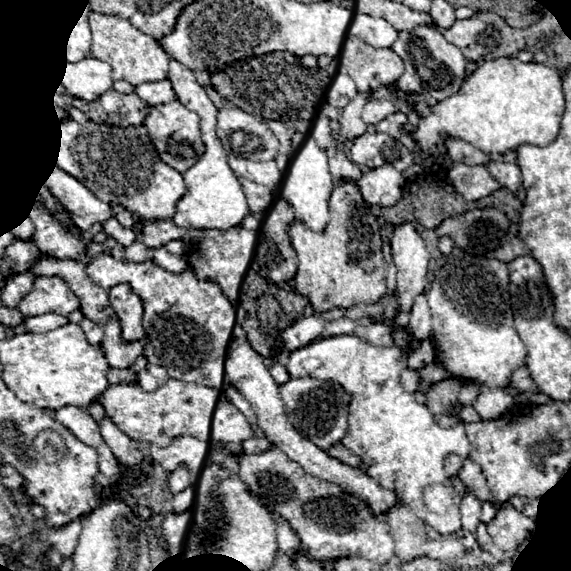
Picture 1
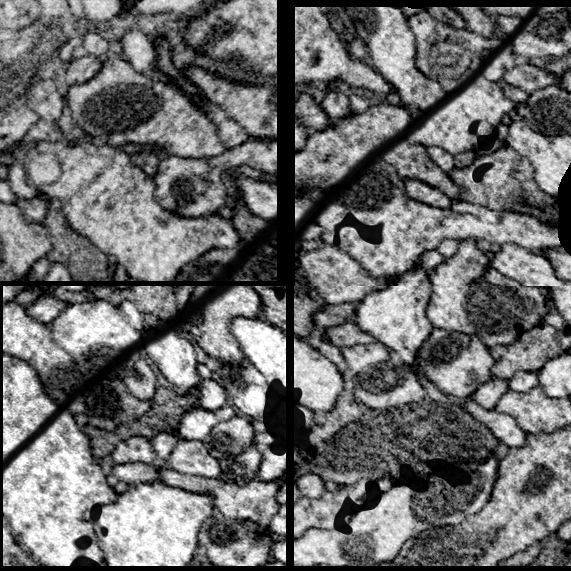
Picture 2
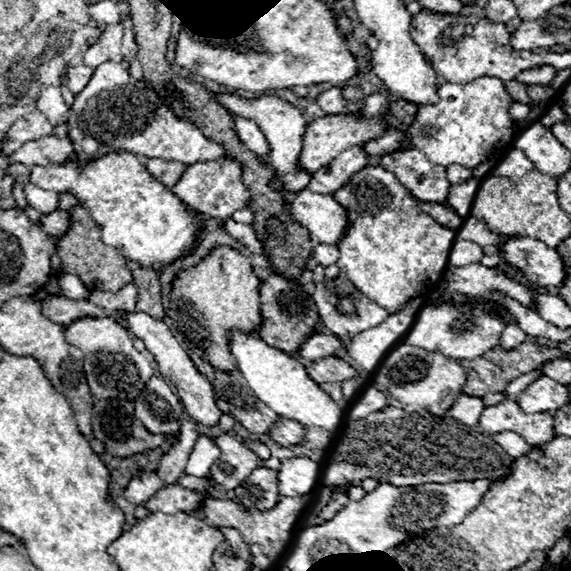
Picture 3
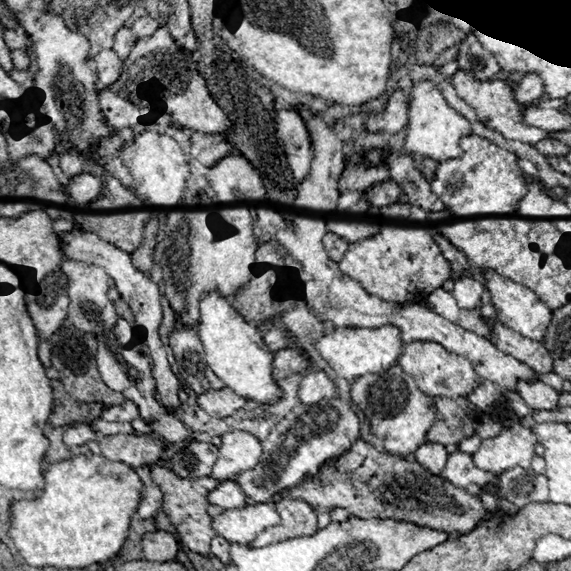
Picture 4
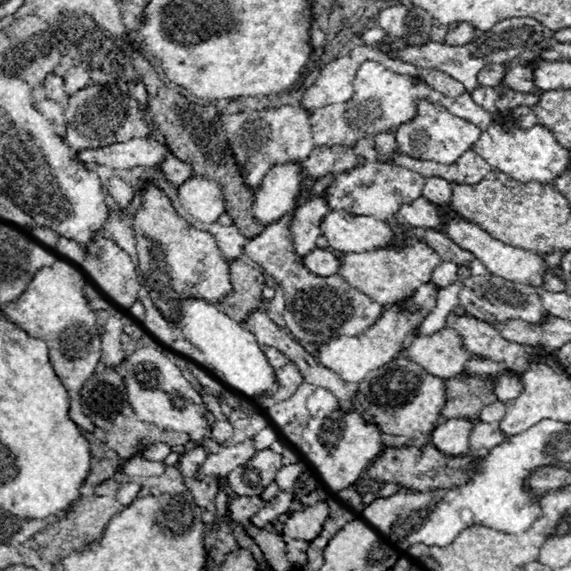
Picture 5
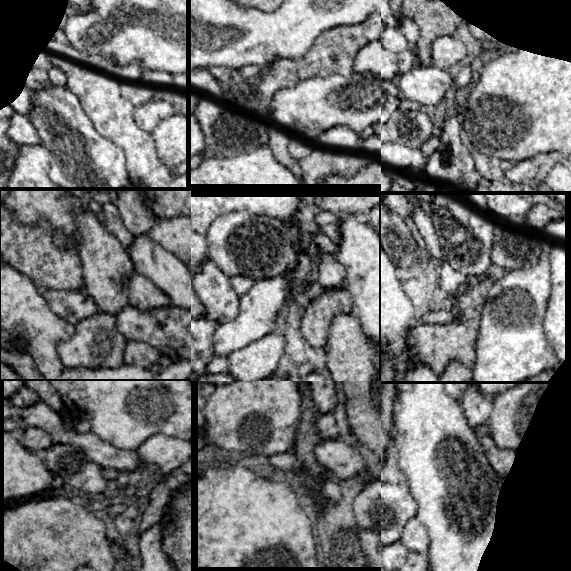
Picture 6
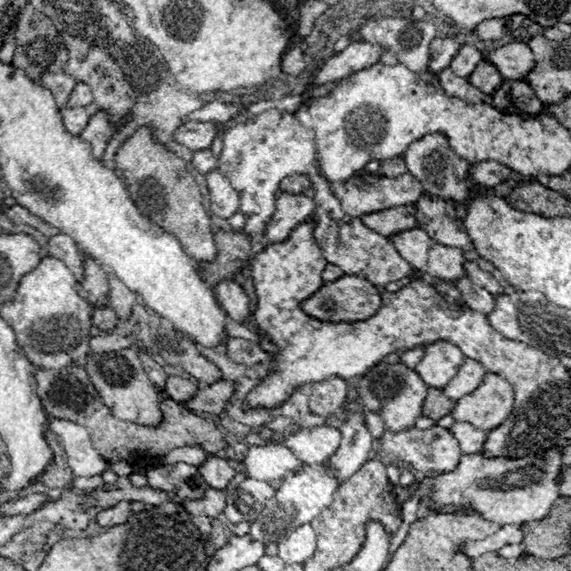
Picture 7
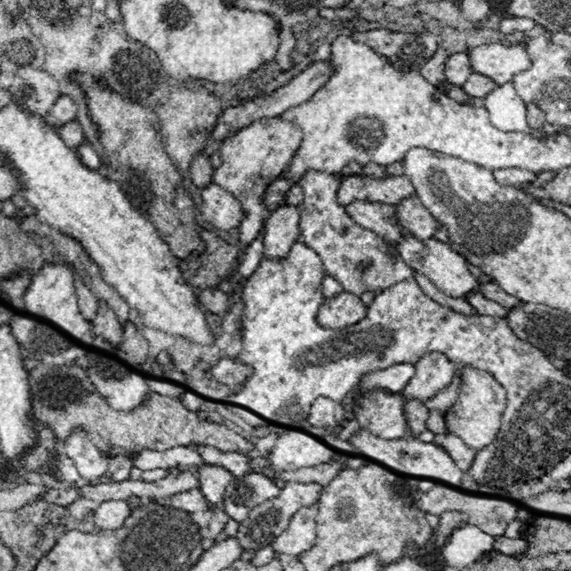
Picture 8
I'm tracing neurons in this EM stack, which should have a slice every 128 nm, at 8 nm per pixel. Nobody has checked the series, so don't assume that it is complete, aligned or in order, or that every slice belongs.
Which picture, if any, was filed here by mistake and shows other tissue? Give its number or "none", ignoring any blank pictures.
none

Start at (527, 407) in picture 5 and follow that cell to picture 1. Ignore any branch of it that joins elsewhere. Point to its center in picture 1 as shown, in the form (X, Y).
(88, 78)

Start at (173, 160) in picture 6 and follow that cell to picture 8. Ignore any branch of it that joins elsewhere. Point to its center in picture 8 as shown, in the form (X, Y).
(433, 374)

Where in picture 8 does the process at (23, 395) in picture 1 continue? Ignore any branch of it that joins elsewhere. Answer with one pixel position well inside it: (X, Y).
(544, 259)

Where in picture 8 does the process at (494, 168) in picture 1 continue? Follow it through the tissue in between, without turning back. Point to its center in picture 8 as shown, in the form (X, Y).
(297, 449)

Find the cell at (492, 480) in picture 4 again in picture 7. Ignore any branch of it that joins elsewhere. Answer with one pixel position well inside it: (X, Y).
(472, 441)

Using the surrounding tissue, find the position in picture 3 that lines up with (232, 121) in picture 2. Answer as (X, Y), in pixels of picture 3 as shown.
(242, 123)

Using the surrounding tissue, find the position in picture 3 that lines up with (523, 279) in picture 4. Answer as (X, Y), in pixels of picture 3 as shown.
(512, 226)

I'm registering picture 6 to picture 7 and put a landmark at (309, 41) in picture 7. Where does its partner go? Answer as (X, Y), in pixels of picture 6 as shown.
(168, 499)

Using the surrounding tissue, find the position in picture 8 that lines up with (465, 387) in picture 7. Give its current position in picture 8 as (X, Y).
(459, 391)

